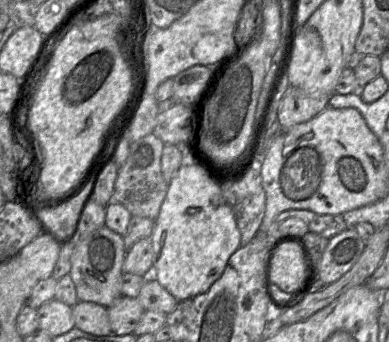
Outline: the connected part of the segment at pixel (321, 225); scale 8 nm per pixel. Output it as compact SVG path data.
M298 209L281 212L276 222L279 223L288 218L301 219L307 224L309 232L317 233L327 239L348 228L342 215L320 215L309 210Z

